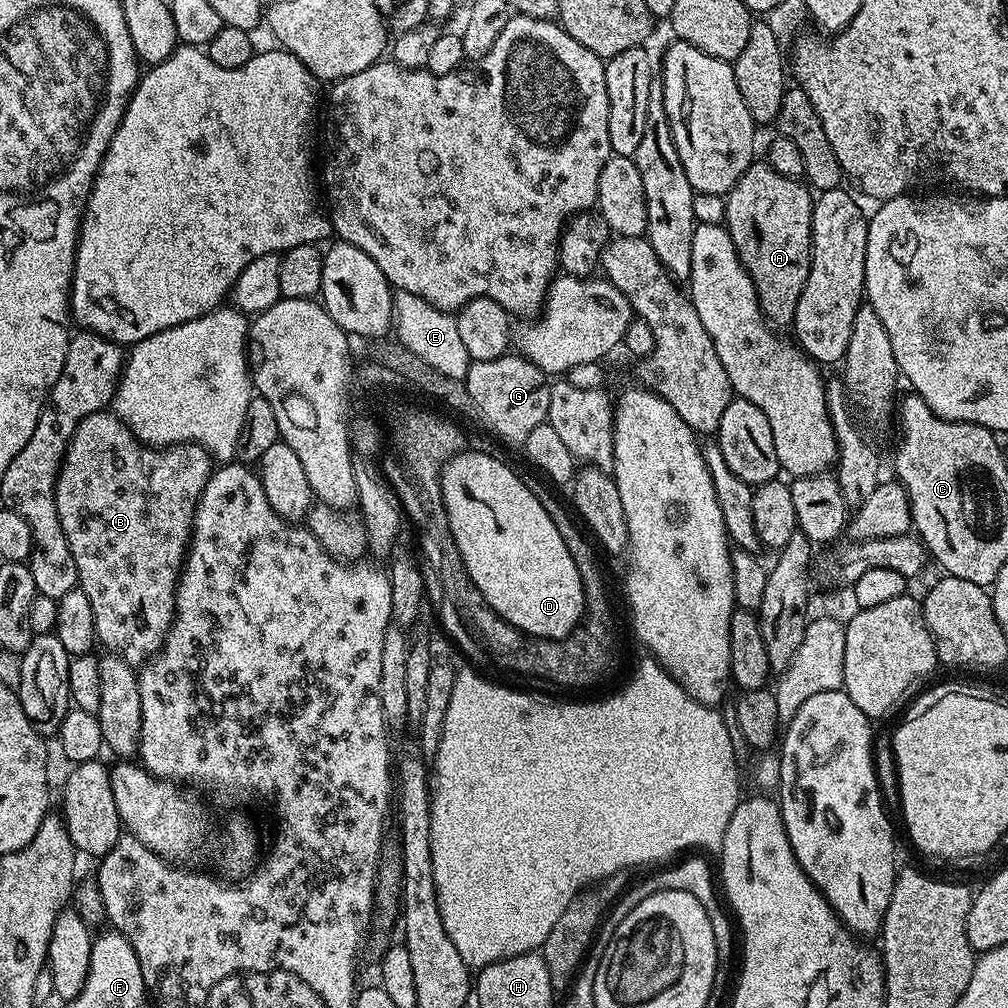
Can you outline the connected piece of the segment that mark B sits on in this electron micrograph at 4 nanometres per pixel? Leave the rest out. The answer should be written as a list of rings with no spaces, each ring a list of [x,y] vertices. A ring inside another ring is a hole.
[[[111,410],[95,412],[82,422],[78,422],[76,433],[64,452],[64,460],[60,463],[60,473],[56,476],[56,509],[58,522],[62,526],[62,534],[66,534],[66,542],[70,546],[70,554],[74,554],[74,566],[78,566],[77,585],[90,598],[90,606],[94,606],[94,622],[96,623],[96,639],[107,651],[120,656],[133,666],[140,666],[160,651],[165,638],[176,617],[176,581],[180,579],[180,570],[184,566],[184,557],[188,554],[188,545],[192,542],[192,523],[196,517],[196,504],[200,500],[202,490],[214,471],[214,461],[209,452],[200,444],[185,442],[169,444],[166,448],[153,448],[143,444],[135,434]]]

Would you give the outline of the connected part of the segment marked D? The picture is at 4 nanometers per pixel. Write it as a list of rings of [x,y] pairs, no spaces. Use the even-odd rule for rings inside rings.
[[[465,450],[457,454],[457,456],[453,456],[441,468],[440,489],[442,490],[442,498],[444,499],[444,506],[446,508],[446,518],[450,522],[450,534],[458,546],[458,554],[466,566],[466,574],[470,574],[474,586],[478,586],[478,590],[482,594],[484,601],[504,621],[516,627],[518,631],[525,632],[528,635],[537,635],[538,638],[542,639],[566,639],[571,635],[585,615],[584,583],[578,572],[578,566],[574,564],[574,560],[570,556],[570,551],[567,550],[567,546],[563,542],[561,535],[558,534],[558,528],[554,524],[553,519],[546,512],[542,503],[538,502],[538,498],[531,492],[525,477],[523,475],[519,476],[510,465],[503,464],[498,457],[491,456],[488,452],[471,452],[471,450]]]

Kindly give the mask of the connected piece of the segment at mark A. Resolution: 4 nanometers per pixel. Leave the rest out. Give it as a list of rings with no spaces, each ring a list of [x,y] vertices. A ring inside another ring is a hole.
[[[754,162],[750,165],[742,174],[742,178],[738,178],[738,182],[726,193],[722,223],[734,242],[734,250],[738,250],[742,266],[754,282],[756,297],[764,311],[764,319],[776,330],[784,330],[780,328],[786,327],[787,324],[789,327],[795,321],[798,298],[802,298],[806,278],[812,269],[813,203],[813,193],[803,179],[783,176],[767,162]]]

